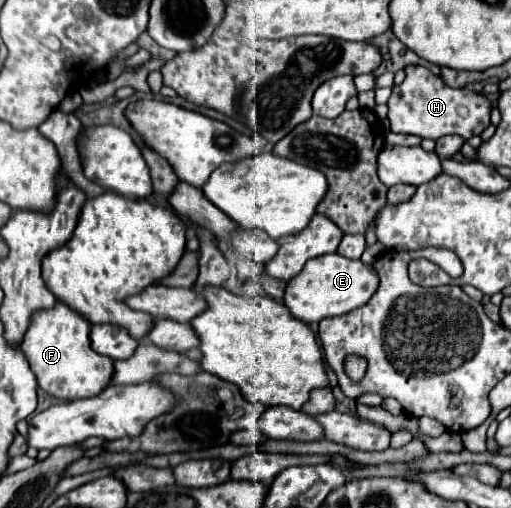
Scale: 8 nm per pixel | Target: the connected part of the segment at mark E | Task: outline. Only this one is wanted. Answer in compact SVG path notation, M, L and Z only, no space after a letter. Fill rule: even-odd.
M329 254L309 260L307 266L293 280L287 282L283 300L295 318L307 324L321 322L323 318L341 316L363 306L377 290L377 284L379 278L371 266L365 266L361 260L349 260L341 258L339 254Z

